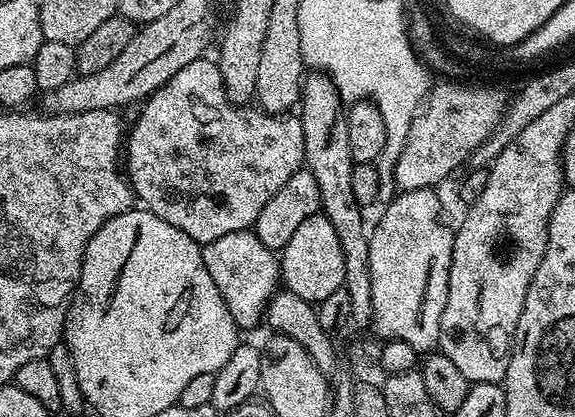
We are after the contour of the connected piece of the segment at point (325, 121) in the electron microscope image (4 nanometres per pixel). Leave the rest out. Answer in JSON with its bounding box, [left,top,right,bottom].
[298,72,386,387]

